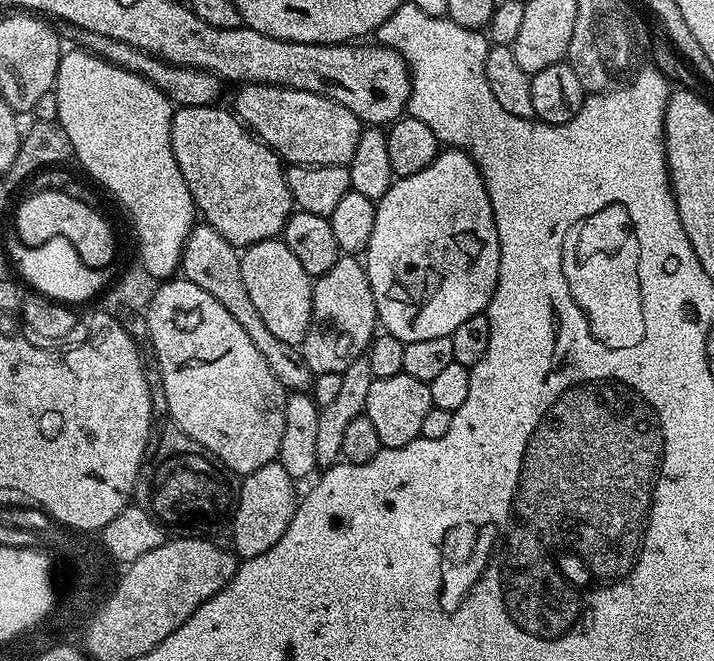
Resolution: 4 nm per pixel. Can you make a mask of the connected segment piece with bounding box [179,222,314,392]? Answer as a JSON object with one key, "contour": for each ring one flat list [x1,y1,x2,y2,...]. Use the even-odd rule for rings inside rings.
{"contour":[[197,222,193,224,184,243,179,271,182,273,183,279,194,282,194,286,206,290,206,294,218,298,218,302,222,302,222,306,226,306,227,312,237,320,238,326,242,326,242,330,246,330,250,342,254,342,254,346,258,346,258,354,262,354,262,358,266,358,266,366,270,366,270,370,274,370,274,378,278,378,278,382,284,389,292,392,311,389,314,374,310,370,310,366,306,366,306,358,300,352,299,347,290,342,282,342,282,338,270,334,266,322,262,322,262,318,246,290,246,282,242,282,240,257,241,253,238,249,230,242,226,242,226,238,222,238,222,234,218,234,218,230,214,230,214,226]]}

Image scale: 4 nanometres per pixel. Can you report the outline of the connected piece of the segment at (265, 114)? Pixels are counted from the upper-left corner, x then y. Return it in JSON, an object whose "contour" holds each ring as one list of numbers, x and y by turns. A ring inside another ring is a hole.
{"contour":[[246,84,236,96,235,115,288,164,343,164,354,158,362,131,359,118,322,94,273,84]]}

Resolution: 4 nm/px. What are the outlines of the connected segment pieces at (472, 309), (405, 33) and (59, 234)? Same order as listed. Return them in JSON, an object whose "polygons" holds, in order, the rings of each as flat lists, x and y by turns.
{"polygons":[[[444,150,439,156,426,166,426,170,418,170,418,174,401,176,386,190,381,200,375,201,376,213,374,214,374,234,370,234,370,242,366,249,366,267,368,269,368,281,370,290,374,294,376,303,376,318,382,325,383,331,388,332,394,338,398,338,403,344,418,342,425,338,442,338,451,336,466,318,474,318,481,315,487,309,488,303,498,282,498,266,500,265,500,243,498,242,498,230,494,222,494,210,490,206,490,194,484,185,482,174,476,163,472,161,467,152,459,150]],[[406,2,382,22,375,39,404,55,410,69,410,80,464,80,464,88,490,88,486,82,486,54,490,40,483,31,458,26,447,16,430,18,418,6]],[[47,190,33,191,33,196,28,196,16,208,16,227,14,233,24,244,34,247,40,243,49,242,54,238,64,238,77,250,79,258,88,267,107,269,116,256,116,236,108,225,108,220,93,205,86,200,79,200,65,192,49,192]]]}

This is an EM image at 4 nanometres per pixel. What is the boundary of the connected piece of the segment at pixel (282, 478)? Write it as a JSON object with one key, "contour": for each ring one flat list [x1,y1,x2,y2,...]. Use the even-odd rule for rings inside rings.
{"contour":[[278,462,262,466,248,476,243,477,236,497,236,511,233,512,230,521,233,544,231,544,231,547,237,557,249,560,258,554,266,554,266,550,270,550,270,546,274,546,274,542,278,542,278,538,282,538,282,534,286,534,286,526,290,526,290,518,294,518,296,513,298,503,296,488,298,488,297,481,292,480,290,474,286,474,286,470,282,470,282,466]]}

